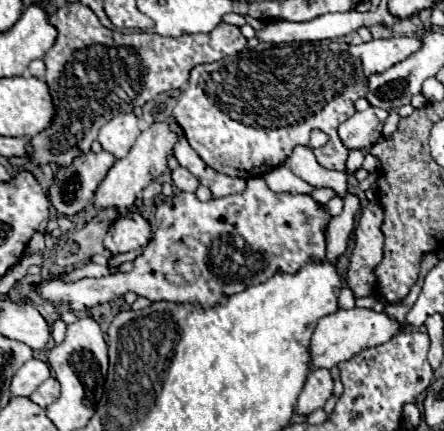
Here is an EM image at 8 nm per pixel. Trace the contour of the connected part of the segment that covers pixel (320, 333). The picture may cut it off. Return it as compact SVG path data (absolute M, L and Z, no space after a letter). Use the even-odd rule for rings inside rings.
M352 308L352 310L336 310L318 320L312 340L310 340L310 368L334 368L340 362L356 356L364 348L372 348L388 342L392 336L400 332L400 324L390 320L386 314L372 312L368 308Z

